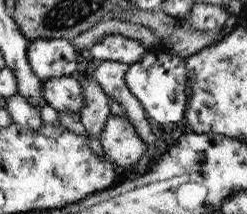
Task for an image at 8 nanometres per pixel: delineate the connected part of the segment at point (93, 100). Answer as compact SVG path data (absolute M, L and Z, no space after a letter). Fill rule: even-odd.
M85 76L79 79L85 96L85 103L79 111L79 118L85 131L94 137L99 137L102 127L110 113L110 107L107 105L102 89L97 85L94 79L87 79Z

